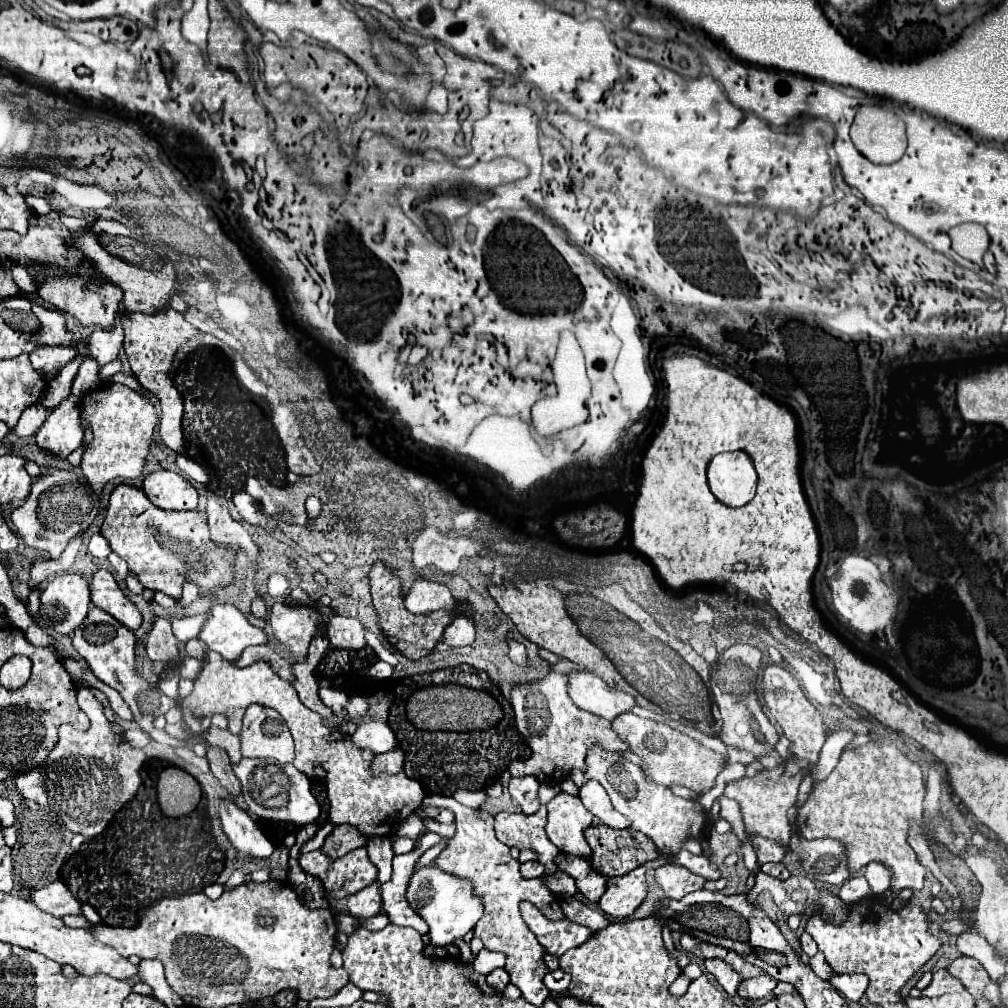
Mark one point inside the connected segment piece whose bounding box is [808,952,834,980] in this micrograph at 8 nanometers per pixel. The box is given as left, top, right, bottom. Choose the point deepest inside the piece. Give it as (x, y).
(817, 963)

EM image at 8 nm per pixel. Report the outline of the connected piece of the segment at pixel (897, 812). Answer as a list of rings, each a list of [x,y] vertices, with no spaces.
[[[870,742],[858,748],[846,748],[838,766],[828,778],[820,780],[808,802],[798,810],[798,830],[806,840],[836,838],[848,846],[850,870],[860,872],[868,862],[882,862],[892,870],[890,890],[920,890],[926,868],[918,862],[908,844],[910,820],[922,822],[922,800],[926,788],[922,770],[890,742]]]

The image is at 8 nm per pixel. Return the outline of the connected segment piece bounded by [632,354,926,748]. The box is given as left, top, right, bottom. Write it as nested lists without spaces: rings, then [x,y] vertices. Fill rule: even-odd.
[[[672,356],[662,360],[664,380],[668,388],[666,400],[666,420],[660,432],[650,442],[642,458],[642,480],[638,488],[638,498],[632,508],[632,544],[654,564],[658,576],[679,592],[693,586],[694,582],[732,582],[738,590],[750,594],[752,600],[770,604],[782,622],[786,622],[804,640],[816,644],[822,654],[834,660],[836,676],[842,686],[842,694],[878,718],[884,726],[904,732],[926,748],[926,706],[918,702],[912,694],[904,690],[904,696],[894,696],[902,686],[880,666],[864,662],[846,644],[840,642],[822,624],[820,614],[812,604],[812,576],[820,560],[820,542],[814,518],[810,514],[802,480],[800,480],[800,456],[796,440],[796,418],[786,408],[774,400],[762,396],[748,382],[736,378],[734,374],[710,366],[698,356]],[[726,450],[742,450],[756,464],[758,472],[758,492],[742,508],[726,510],[722,502],[714,498],[706,482],[706,466],[718,454]],[[736,562],[746,562],[748,566],[764,566],[764,572],[748,572],[732,568]]]

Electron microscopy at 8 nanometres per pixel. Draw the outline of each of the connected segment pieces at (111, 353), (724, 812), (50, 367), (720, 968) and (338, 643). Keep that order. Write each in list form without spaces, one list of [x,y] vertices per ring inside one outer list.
[[[122,312],[116,314],[116,324],[112,328],[96,328],[88,340],[90,354],[98,360],[100,366],[114,360],[124,342],[124,328],[122,328]]]
[[[724,796],[718,798],[718,802],[720,802],[720,818],[728,820],[738,836],[746,836],[744,834],[744,822],[742,822],[742,814],[740,814],[738,802],[730,800],[730,798],[724,798]]]
[[[40,346],[30,354],[30,362],[36,368],[36,372],[44,380],[52,380],[58,376],[58,372],[76,358],[74,348],[50,348],[50,346]]]
[[[712,958],[712,960],[706,960],[704,966],[706,966],[706,970],[708,970],[710,974],[714,974],[714,978],[718,980],[718,984],[720,984],[730,996],[736,994],[736,988],[738,988],[738,984],[740,984],[742,978],[740,978],[738,972],[734,972],[734,968],[732,968],[730,964],[726,964],[724,960]]]
[[[336,614],[326,624],[330,646],[334,648],[346,648],[346,650],[360,650],[366,646],[364,640],[364,624],[360,618]]]

